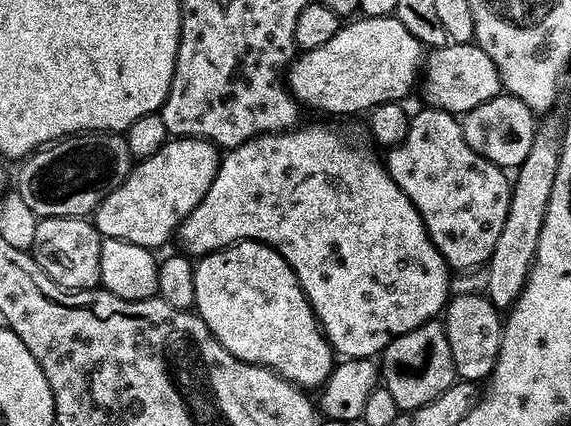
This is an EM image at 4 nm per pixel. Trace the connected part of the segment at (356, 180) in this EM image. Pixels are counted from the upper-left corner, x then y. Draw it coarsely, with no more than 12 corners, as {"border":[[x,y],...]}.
{"border":[[304,124],[229,149],[176,236],[292,266],[339,357],[452,272],[385,163]]}

